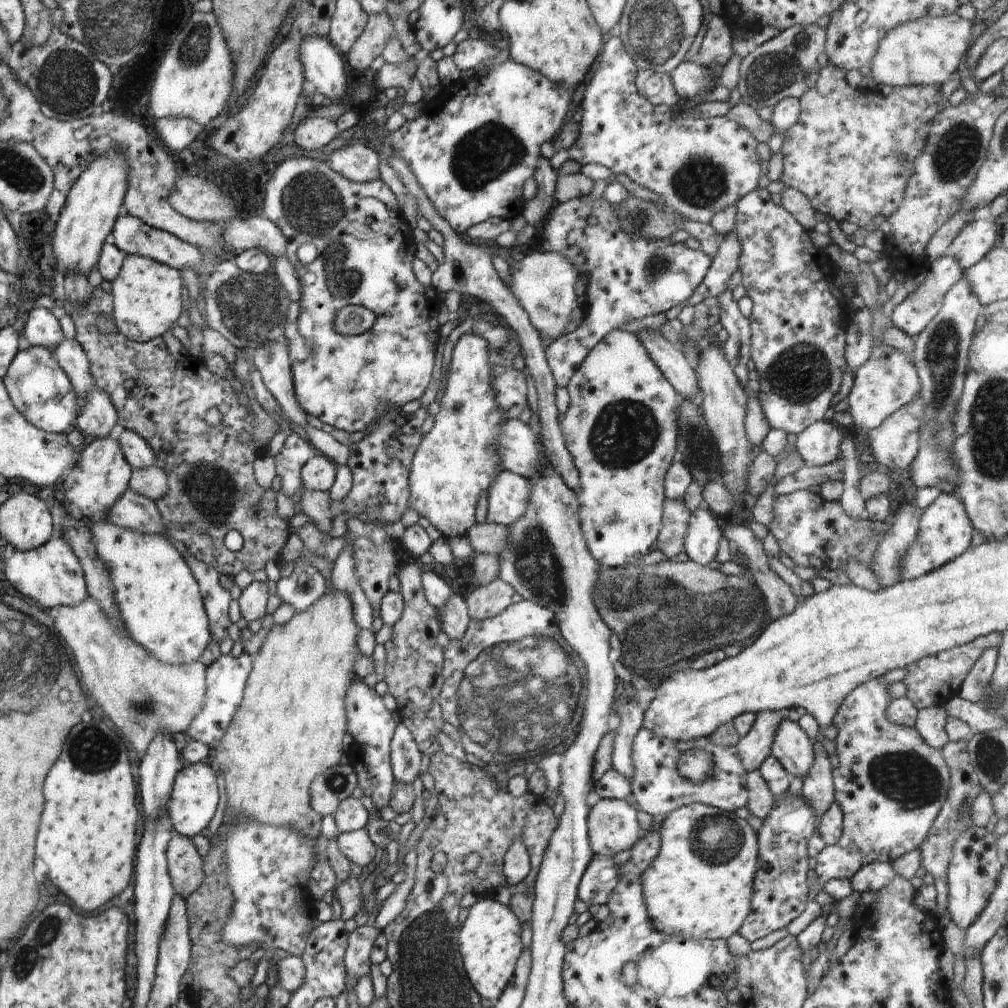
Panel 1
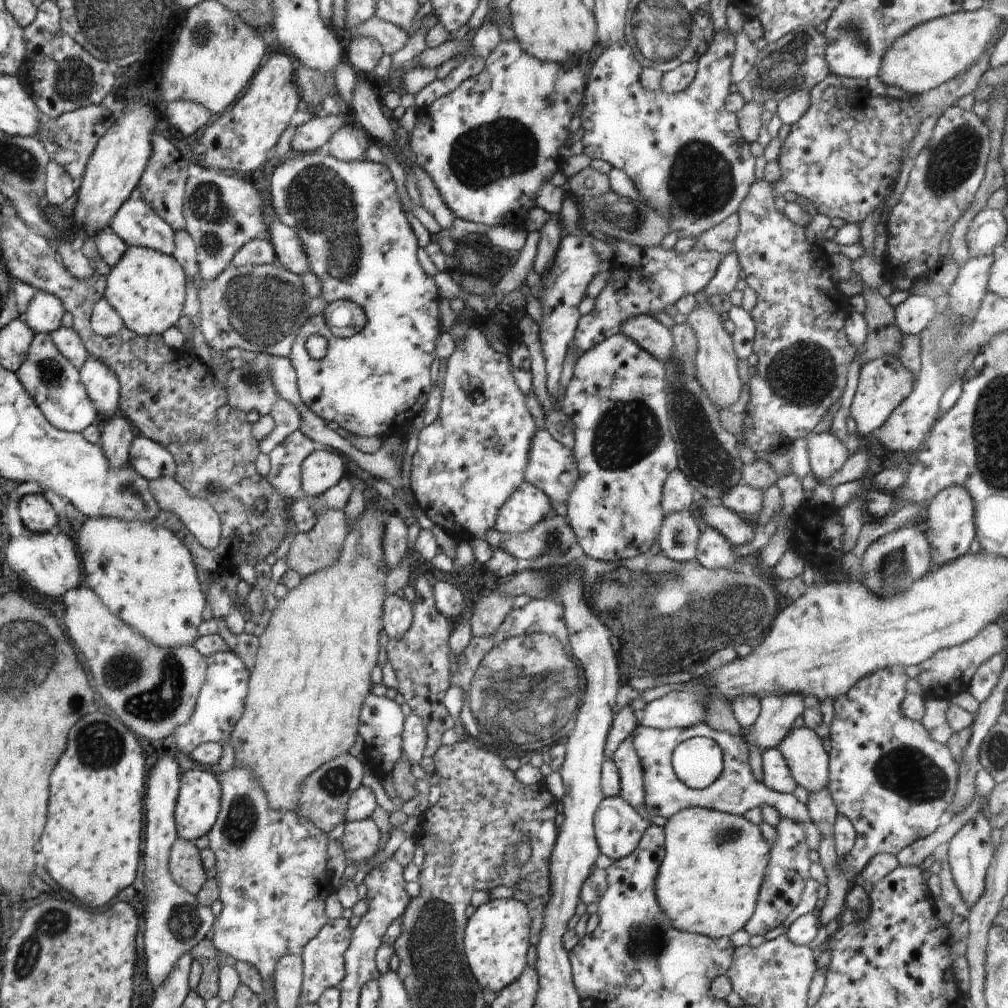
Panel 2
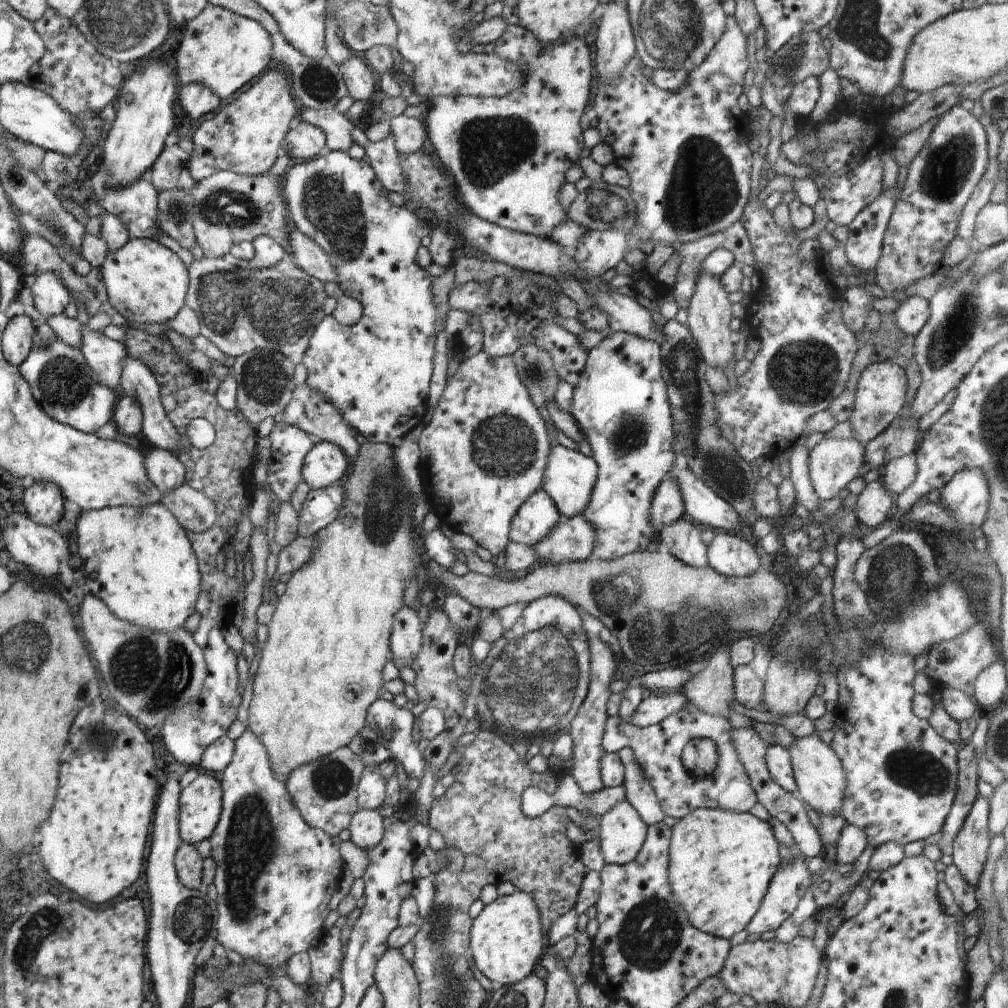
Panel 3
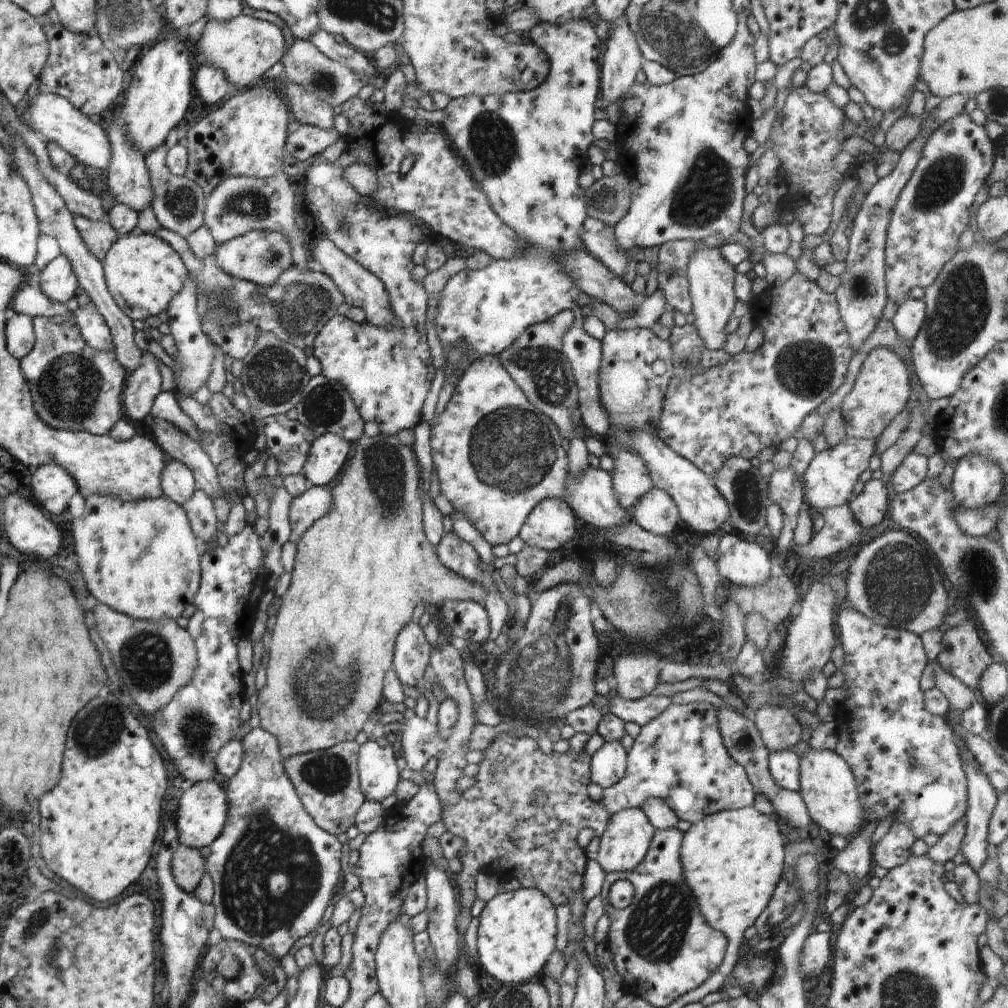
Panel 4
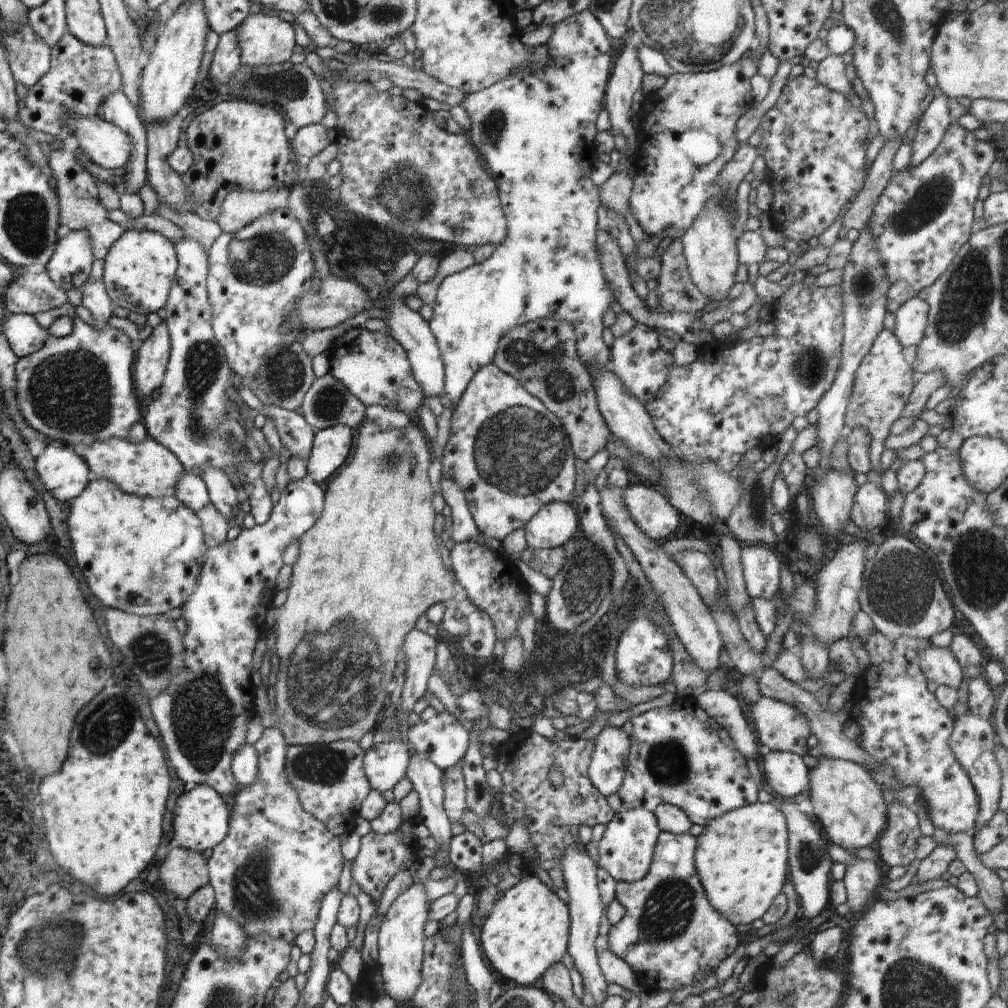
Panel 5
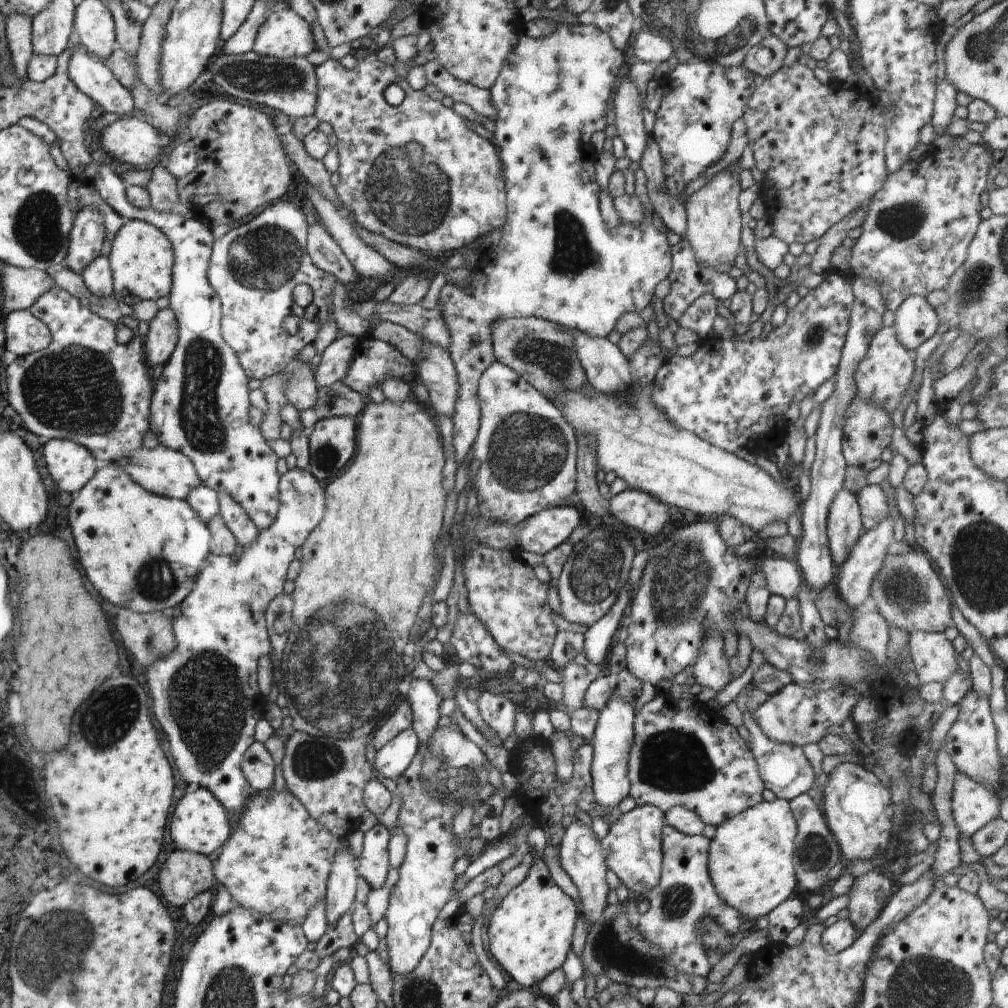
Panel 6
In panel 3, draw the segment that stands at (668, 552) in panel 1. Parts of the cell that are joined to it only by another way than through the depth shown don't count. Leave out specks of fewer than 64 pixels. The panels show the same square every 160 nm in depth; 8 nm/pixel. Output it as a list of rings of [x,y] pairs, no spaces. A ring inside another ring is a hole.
[[[678,518],[676,522],[664,526],[657,537],[662,547],[686,565],[706,568],[708,548],[701,540],[702,528],[688,518]]]

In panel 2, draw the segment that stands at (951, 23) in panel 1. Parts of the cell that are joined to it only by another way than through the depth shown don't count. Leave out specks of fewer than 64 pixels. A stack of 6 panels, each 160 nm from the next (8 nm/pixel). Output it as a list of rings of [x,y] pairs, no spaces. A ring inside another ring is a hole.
[[[983,7],[978,11],[959,11],[952,15],[936,17],[934,20],[924,22],[904,36],[900,36],[895,44],[892,44],[882,60],[882,70],[879,79],[885,85],[898,86],[908,95],[926,93],[947,80],[958,76],[960,72],[966,72],[986,50],[992,50],[994,44],[1000,40],[998,32],[1003,19],[992,12],[992,8]]]

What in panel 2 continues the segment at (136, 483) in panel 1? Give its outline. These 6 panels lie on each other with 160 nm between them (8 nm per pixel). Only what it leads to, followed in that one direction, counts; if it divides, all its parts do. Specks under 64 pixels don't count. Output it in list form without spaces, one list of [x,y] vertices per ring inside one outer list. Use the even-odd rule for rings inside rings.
[[[166,476],[151,481],[151,492],[159,508],[176,514],[204,548],[219,546],[222,536],[219,515],[208,500],[193,496],[174,478]]]

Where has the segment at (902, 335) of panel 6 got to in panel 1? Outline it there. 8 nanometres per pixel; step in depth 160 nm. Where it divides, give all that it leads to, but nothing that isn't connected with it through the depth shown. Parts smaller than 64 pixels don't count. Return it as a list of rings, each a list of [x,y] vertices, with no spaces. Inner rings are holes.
[[[945,254],[930,262],[929,270],[926,272],[926,280],[912,293],[907,293],[906,299],[896,301],[896,308],[892,312],[892,323],[895,328],[902,330],[910,337],[916,338],[924,328],[932,322],[934,316],[940,312],[946,292],[963,276],[964,270],[958,266],[958,260]]]

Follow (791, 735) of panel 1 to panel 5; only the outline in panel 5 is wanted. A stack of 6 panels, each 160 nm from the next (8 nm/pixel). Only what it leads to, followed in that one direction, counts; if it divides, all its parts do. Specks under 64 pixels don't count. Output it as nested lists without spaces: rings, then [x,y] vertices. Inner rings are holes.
[[[817,754],[817,764],[809,769],[809,795],[814,808],[814,817],[828,835],[828,840],[846,850],[876,845],[876,836],[885,829],[887,810],[883,792],[876,784],[872,775],[862,765],[852,761],[835,759]]]

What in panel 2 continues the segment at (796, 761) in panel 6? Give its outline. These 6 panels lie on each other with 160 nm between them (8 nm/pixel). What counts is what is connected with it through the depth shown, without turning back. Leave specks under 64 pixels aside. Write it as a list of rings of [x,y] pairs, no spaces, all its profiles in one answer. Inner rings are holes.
[[[768,748],[764,750],[761,759],[762,764],[762,782],[776,794],[792,794],[797,788],[788,764],[784,756],[778,752],[778,748]]]

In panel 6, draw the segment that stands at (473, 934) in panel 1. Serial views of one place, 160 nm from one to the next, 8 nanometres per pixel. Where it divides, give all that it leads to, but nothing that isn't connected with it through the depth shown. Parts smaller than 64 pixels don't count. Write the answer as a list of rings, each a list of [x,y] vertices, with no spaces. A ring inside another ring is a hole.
[[[531,851],[533,864],[521,884],[510,890],[490,918],[488,927],[489,952],[497,966],[509,974],[512,985],[516,987],[530,988],[538,984],[548,974],[560,969],[568,952],[572,949],[572,936],[574,936],[574,924],[579,917],[579,910],[574,900],[566,895],[550,876],[548,867],[537,852]]]

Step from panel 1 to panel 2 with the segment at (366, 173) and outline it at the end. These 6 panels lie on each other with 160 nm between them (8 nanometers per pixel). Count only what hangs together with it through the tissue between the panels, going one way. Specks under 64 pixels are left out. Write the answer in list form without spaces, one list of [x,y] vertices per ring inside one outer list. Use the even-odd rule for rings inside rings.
[[[356,124],[342,126],[328,142],[329,156],[342,162],[366,161],[365,152],[369,147],[367,133]]]

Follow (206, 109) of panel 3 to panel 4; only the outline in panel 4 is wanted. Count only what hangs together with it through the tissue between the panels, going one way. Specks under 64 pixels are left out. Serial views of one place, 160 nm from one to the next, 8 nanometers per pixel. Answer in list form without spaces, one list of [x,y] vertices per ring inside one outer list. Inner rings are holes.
[[[199,64],[195,82],[198,98],[202,102],[206,102],[208,106],[218,104],[230,92],[230,87],[228,82],[226,82],[224,72],[220,68],[216,68],[216,66]]]

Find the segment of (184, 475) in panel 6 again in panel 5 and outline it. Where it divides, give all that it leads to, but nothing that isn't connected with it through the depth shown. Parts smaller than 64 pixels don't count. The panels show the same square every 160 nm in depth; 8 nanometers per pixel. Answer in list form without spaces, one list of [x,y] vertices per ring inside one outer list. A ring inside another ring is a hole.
[[[150,436],[136,444],[126,439],[112,438],[89,445],[66,446],[87,461],[87,467],[91,469],[91,480],[109,480],[125,493],[139,497],[174,497],[180,475],[185,470],[179,457],[171,449]]]

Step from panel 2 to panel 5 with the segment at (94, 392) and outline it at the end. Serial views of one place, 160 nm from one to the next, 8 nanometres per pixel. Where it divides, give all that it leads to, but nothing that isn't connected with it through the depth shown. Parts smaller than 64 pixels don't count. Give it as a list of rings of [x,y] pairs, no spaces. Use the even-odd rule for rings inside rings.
[[[86,281],[80,289],[83,294],[81,305],[94,318],[93,327],[99,331],[104,330],[108,326],[108,318],[113,315],[114,305],[111,303],[103,281]]]

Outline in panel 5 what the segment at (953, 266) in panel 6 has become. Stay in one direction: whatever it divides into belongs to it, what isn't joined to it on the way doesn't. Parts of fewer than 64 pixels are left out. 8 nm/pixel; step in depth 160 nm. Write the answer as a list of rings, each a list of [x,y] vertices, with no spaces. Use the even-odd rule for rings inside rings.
[[[952,121],[945,130],[945,135],[940,139],[938,146],[928,155],[928,158],[918,166],[910,167],[906,170],[894,173],[889,183],[884,187],[883,193],[878,197],[875,204],[874,214],[872,216],[872,232],[876,237],[875,247],[885,262],[887,277],[889,280],[890,290],[887,294],[887,310],[896,312],[908,299],[918,297],[918,292],[926,286],[930,286],[938,280],[939,276],[950,266],[956,253],[962,248],[963,244],[968,242],[972,232],[975,230],[974,220],[974,203],[977,201],[978,191],[981,185],[981,179],[988,174],[988,169],[996,160],[994,149],[990,147],[989,142],[980,141],[974,137],[972,131],[963,129],[957,121]]]

